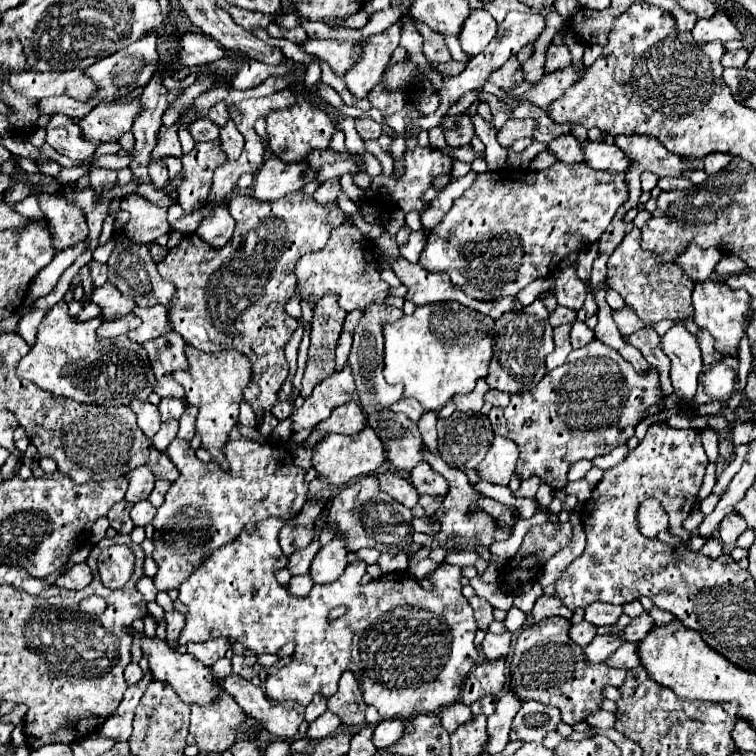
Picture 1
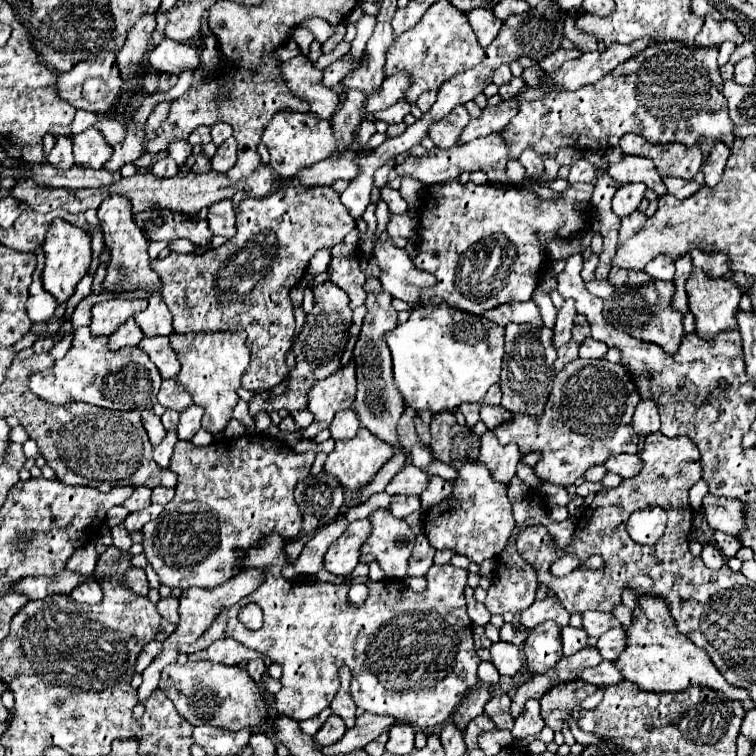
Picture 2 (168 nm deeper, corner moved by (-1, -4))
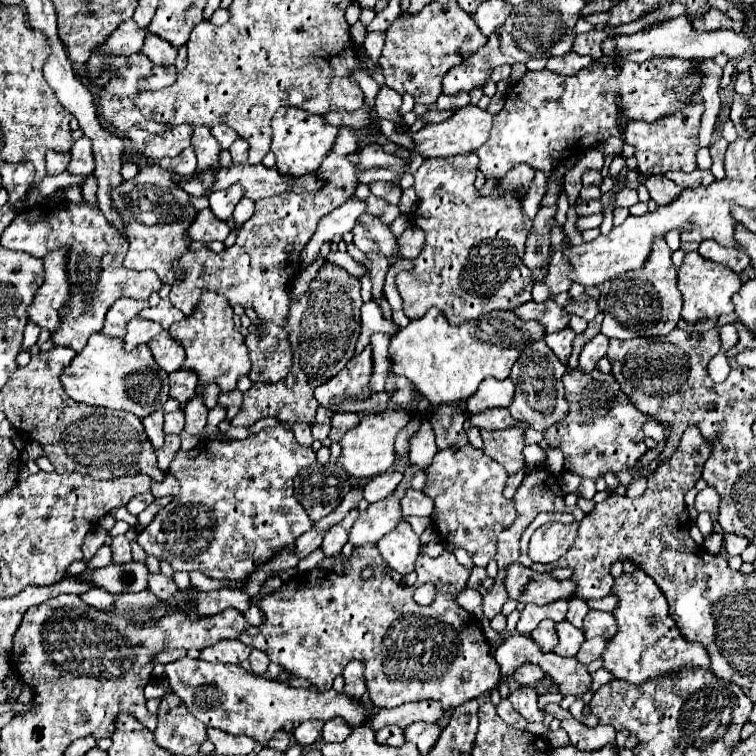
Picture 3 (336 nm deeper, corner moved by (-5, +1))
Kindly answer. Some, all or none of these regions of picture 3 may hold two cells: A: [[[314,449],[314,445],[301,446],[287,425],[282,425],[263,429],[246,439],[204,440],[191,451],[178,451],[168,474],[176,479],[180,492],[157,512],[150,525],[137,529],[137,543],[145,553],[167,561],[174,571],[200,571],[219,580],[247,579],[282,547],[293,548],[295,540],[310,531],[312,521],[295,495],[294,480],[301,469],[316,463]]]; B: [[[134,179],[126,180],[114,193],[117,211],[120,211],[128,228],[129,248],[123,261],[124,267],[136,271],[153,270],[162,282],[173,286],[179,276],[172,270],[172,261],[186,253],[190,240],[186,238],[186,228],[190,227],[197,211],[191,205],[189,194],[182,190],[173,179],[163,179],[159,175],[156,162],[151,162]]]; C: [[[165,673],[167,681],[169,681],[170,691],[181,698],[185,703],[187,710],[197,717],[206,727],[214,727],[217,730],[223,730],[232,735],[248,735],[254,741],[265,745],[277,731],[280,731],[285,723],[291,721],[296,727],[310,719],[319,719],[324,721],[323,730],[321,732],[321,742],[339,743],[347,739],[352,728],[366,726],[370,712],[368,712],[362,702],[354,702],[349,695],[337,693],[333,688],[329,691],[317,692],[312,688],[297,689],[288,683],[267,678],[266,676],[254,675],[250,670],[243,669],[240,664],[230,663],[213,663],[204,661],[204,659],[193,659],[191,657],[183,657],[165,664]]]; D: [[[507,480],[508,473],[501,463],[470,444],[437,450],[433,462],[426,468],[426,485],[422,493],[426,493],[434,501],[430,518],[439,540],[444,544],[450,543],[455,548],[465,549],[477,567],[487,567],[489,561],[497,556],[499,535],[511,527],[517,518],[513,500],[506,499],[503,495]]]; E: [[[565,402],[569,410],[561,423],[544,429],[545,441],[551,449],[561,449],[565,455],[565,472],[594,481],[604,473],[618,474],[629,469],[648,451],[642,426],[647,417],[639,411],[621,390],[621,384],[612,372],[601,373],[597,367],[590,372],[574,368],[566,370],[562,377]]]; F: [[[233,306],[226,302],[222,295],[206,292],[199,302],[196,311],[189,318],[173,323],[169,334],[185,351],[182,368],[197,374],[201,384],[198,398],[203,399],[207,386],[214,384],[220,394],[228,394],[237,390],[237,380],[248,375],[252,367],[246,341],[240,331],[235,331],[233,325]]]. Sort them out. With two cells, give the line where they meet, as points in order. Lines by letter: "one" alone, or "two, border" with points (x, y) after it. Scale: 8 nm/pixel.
A: one
B: one
C: two, border (324, 722), (329, 718), (341, 717), (351, 728)
D: one
E: one
F: one

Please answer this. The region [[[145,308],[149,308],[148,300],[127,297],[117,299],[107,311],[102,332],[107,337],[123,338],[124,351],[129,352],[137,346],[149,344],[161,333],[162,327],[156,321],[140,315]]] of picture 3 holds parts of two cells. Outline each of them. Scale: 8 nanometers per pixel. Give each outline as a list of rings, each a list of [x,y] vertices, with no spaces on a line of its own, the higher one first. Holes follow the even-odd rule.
[[[127,297],[117,299],[117,302],[113,303],[107,311],[102,332],[107,337],[124,338],[129,321],[145,308],[149,308],[148,300]]]
[[[140,314],[136,315],[129,321],[124,335],[124,351],[131,351],[137,346],[149,344],[156,335],[161,333],[162,327],[156,321],[150,321]]]

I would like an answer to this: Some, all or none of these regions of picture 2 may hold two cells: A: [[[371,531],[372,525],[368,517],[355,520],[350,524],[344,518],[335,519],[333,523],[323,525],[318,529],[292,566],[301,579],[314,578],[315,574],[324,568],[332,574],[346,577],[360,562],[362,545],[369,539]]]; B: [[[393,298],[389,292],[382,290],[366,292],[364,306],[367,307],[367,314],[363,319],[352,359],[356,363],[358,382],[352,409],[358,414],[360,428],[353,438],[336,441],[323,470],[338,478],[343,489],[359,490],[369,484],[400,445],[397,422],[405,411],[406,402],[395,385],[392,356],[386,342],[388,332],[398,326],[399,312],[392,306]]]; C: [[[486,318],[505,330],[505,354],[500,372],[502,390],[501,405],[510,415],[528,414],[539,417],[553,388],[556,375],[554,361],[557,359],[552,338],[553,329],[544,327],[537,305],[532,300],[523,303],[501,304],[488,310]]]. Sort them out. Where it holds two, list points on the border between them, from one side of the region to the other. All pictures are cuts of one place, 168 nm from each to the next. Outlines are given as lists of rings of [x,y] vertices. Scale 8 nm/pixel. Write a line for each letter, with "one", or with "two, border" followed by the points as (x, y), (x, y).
A: two, border (349, 524), (326, 550), (323, 557), (324, 567)
B: two, border (360, 427), (366, 427), (378, 438), (397, 448)
C: two, border (504, 327), (510, 322), (529, 323), (535, 327), (544, 327)

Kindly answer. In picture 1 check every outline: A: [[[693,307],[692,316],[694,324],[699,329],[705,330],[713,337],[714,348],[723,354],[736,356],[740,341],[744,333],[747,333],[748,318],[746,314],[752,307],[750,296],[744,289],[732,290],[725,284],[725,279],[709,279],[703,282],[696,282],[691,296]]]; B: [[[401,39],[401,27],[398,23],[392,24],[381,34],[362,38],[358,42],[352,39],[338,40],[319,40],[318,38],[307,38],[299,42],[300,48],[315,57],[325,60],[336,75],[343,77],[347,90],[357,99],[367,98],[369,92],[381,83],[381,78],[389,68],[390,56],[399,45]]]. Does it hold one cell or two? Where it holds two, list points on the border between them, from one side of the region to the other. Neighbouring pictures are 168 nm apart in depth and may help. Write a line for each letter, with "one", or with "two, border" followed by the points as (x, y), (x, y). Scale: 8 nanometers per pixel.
A: one
B: two, border (356, 42), (357, 55), (343, 77)

